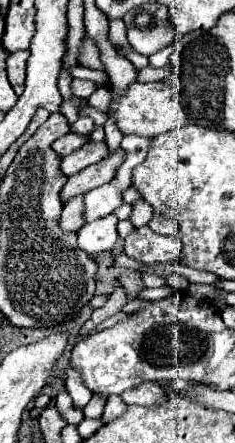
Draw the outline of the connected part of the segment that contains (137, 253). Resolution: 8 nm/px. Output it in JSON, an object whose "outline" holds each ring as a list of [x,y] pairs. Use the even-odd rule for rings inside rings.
{"outline":[[[148,226],[134,228],[124,238],[124,252],[134,260],[156,264],[156,262],[174,262],[180,258],[182,242],[170,236],[160,236]]]}

